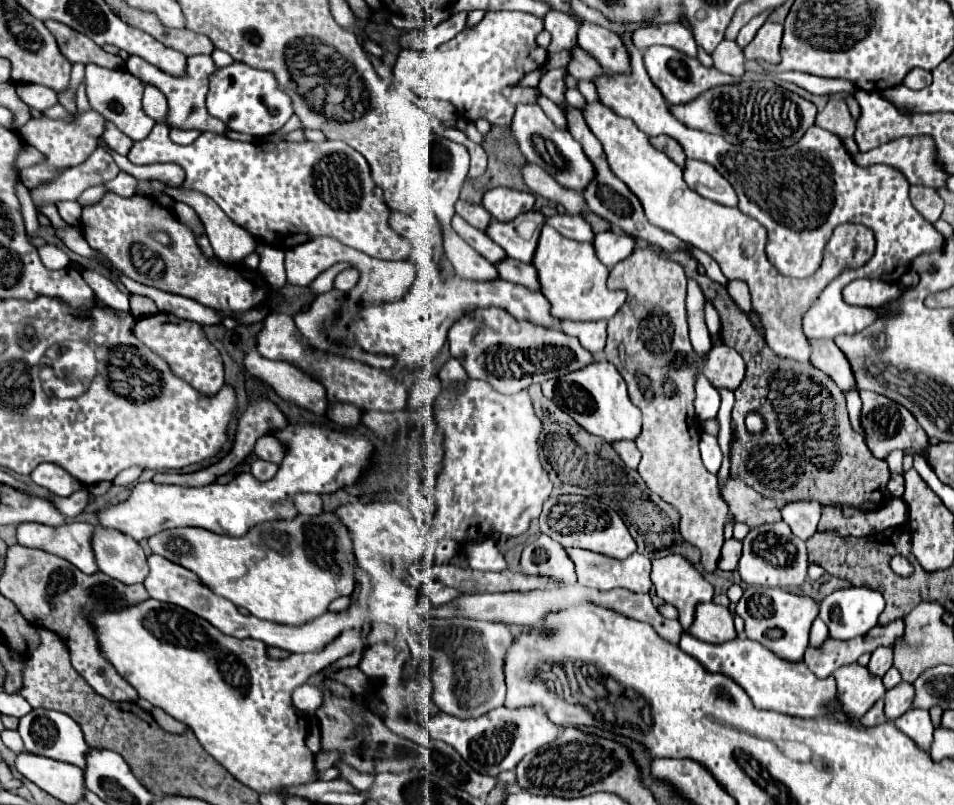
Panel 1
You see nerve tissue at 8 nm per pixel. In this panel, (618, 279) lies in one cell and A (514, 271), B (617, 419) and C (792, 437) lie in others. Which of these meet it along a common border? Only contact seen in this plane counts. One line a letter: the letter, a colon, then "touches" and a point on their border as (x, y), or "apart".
A: apart
B: touches (629, 398)
C: touches (741, 358)

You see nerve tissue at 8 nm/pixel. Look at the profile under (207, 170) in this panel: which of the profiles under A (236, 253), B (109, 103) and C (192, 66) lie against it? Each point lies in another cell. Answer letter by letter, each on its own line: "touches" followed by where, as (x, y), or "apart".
A: touches (221, 210)
B: touches (147, 135)
C: touches (213, 132)

